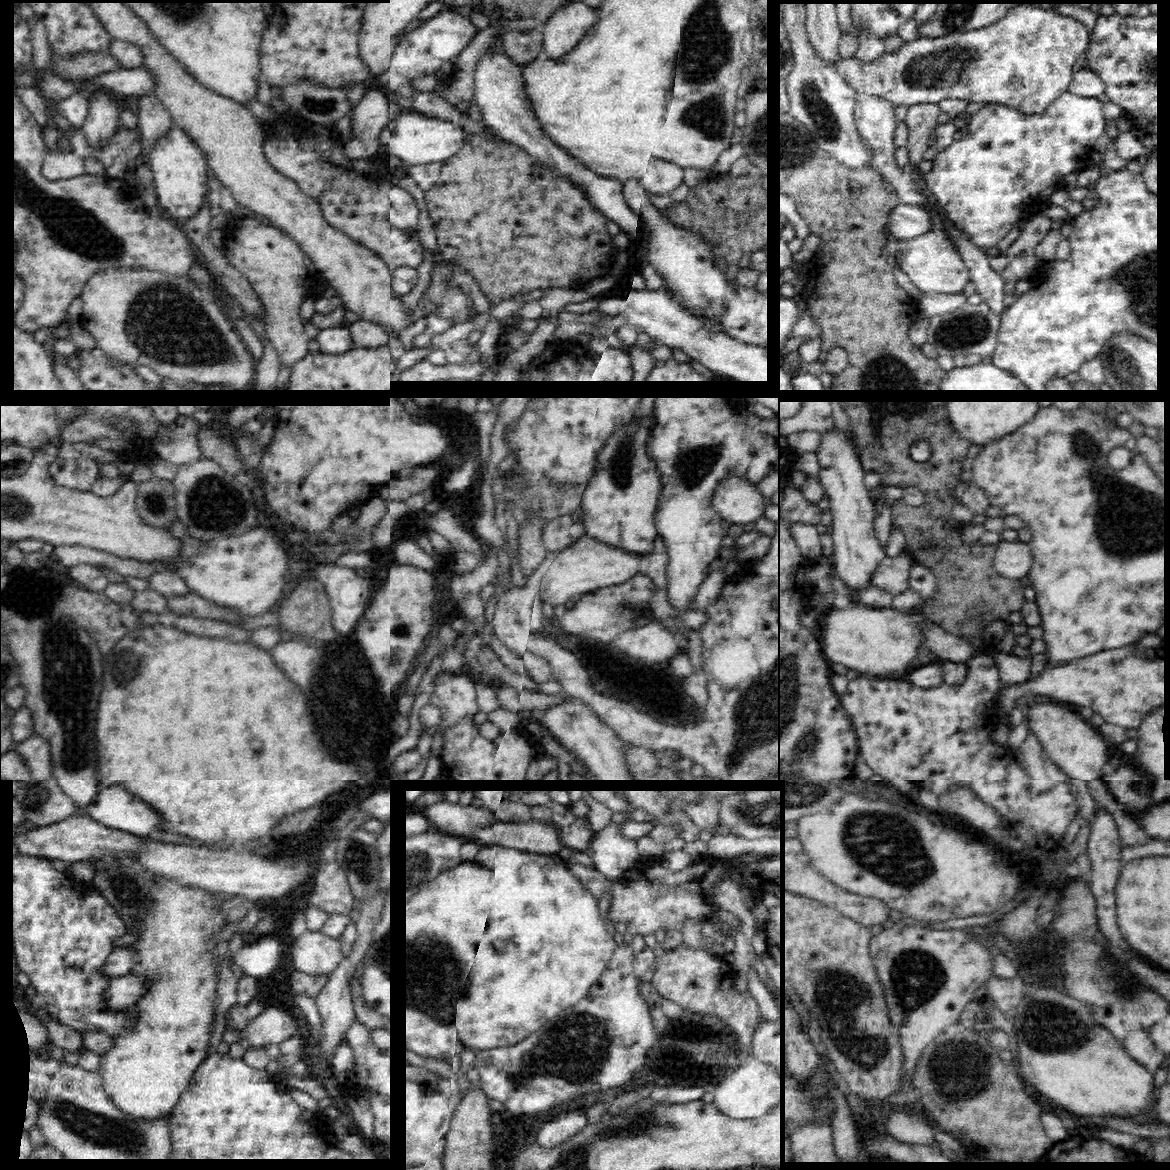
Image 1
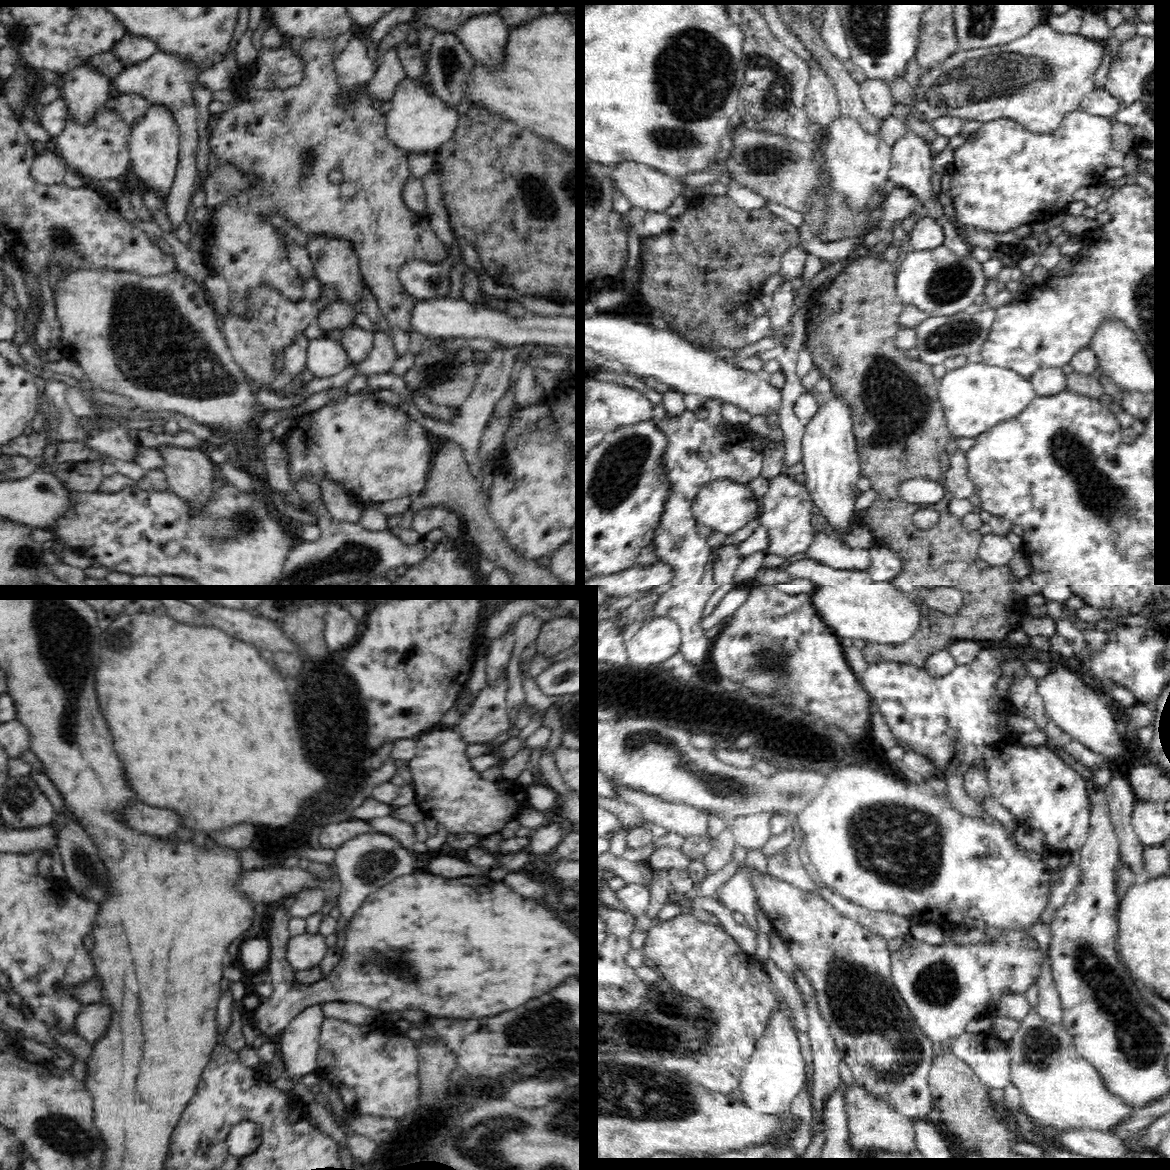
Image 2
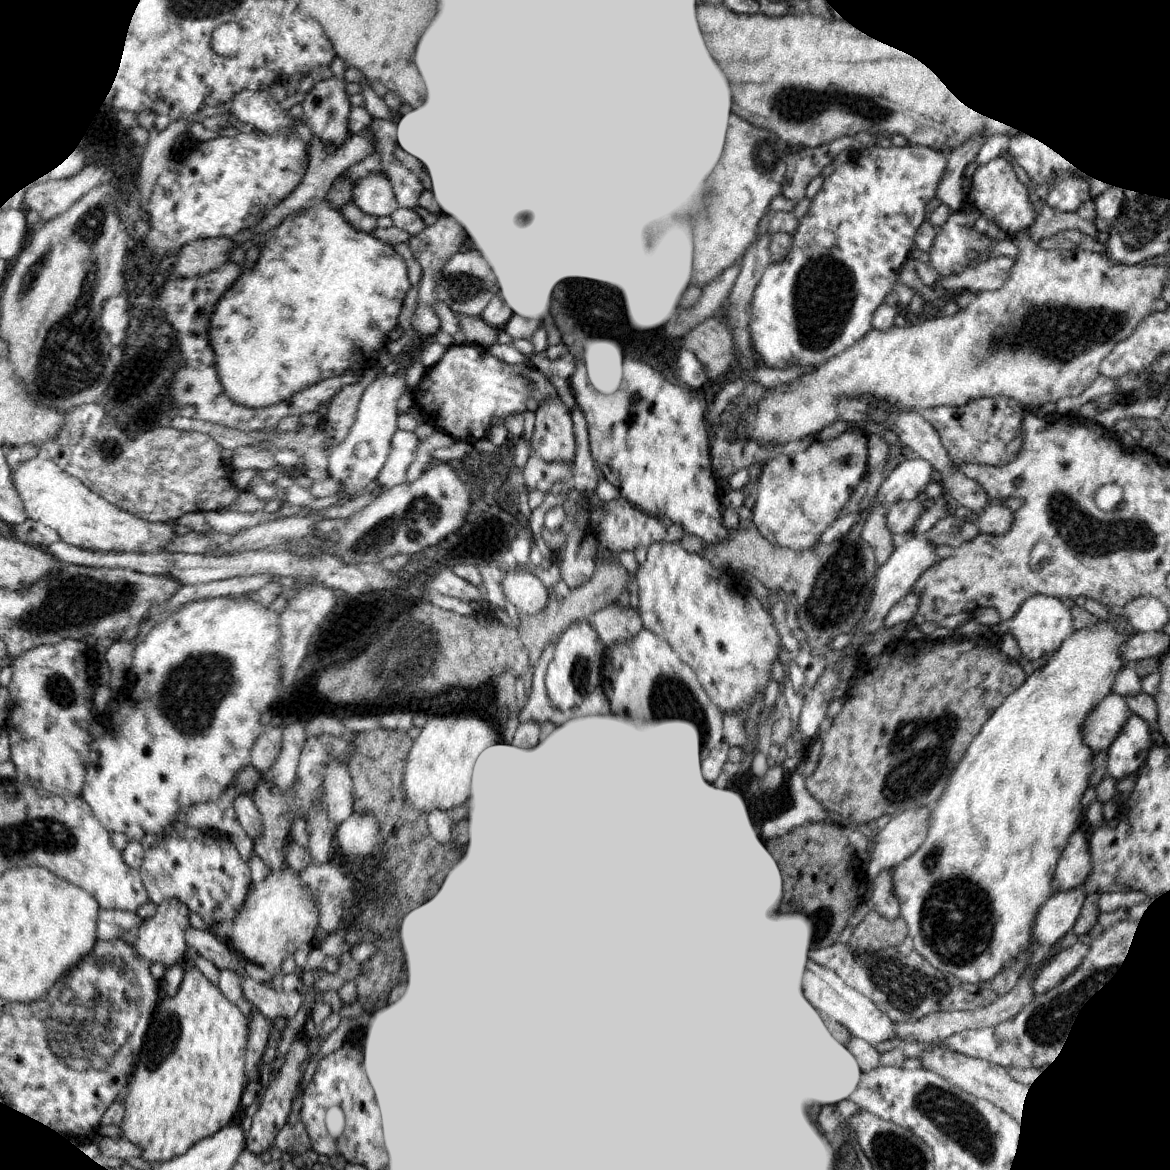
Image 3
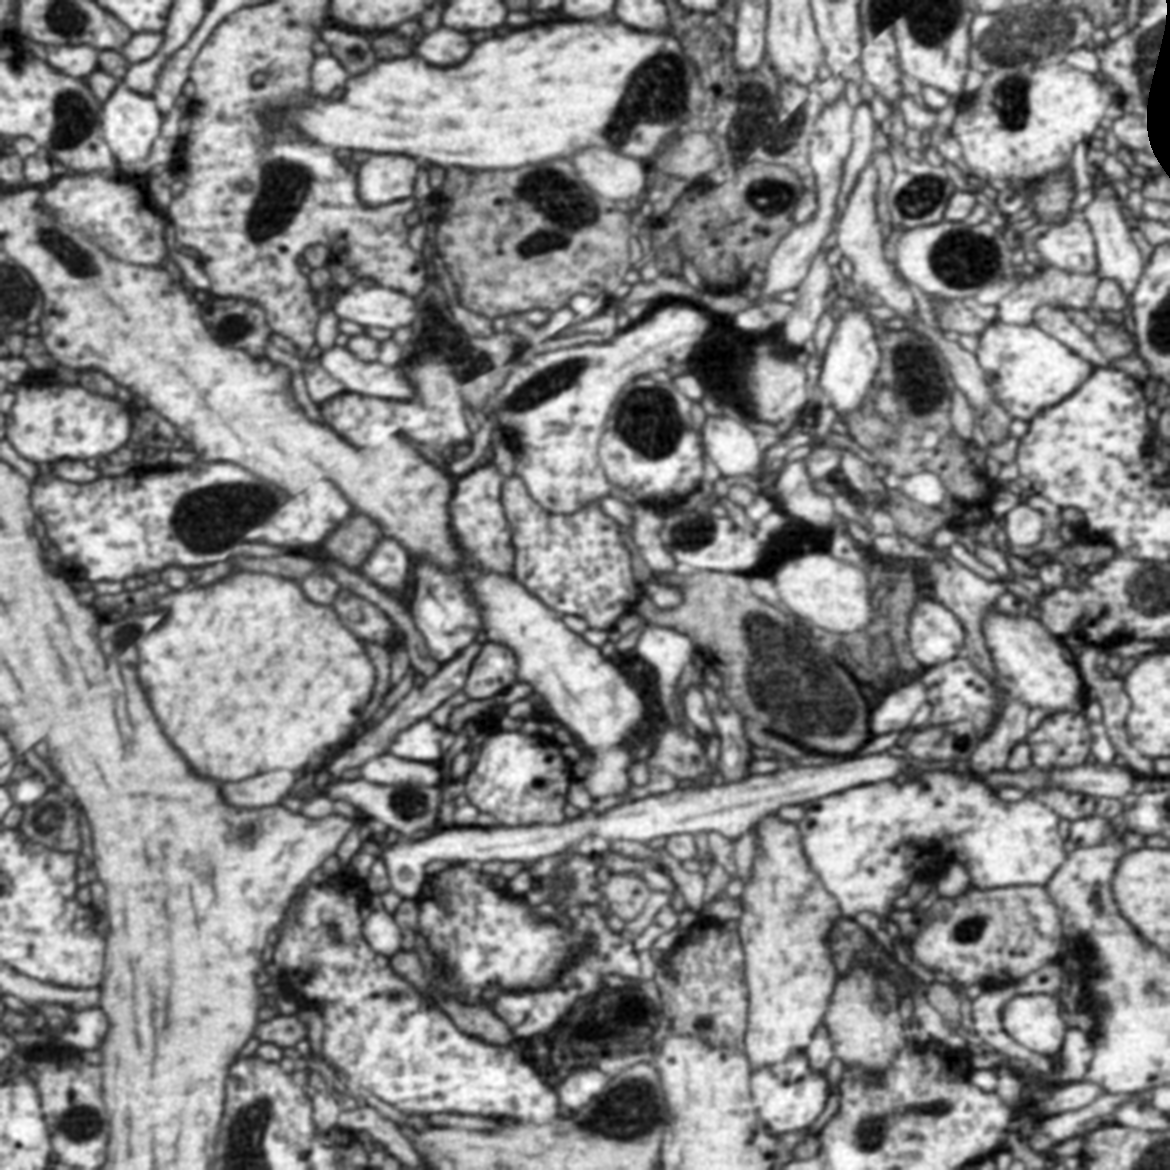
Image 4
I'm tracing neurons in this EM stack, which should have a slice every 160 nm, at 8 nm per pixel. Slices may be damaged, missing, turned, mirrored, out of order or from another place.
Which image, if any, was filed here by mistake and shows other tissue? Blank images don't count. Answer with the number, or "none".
none

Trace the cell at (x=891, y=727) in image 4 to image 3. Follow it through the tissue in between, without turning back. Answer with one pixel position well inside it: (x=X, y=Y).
(x=335, y=789)

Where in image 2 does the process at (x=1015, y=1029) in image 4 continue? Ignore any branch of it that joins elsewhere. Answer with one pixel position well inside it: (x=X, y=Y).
(x=1057, y=1088)

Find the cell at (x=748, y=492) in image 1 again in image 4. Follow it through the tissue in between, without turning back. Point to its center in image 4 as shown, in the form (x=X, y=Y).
(x=733, y=448)

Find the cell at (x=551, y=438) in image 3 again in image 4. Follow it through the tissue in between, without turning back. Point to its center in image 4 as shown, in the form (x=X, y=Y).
(x=495, y=669)

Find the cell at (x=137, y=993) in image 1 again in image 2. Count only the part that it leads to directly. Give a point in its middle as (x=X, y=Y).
(x=94, y=1021)

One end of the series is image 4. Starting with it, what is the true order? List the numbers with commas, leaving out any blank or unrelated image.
4, 3, 2, 1

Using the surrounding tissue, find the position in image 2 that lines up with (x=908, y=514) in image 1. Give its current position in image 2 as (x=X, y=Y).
(x=895, y=511)

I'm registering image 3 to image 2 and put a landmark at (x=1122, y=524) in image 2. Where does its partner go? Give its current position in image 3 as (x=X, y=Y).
(x=362, y=1131)

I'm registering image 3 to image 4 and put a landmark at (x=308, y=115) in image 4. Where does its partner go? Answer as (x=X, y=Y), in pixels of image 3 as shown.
(x=1135, y=582)

